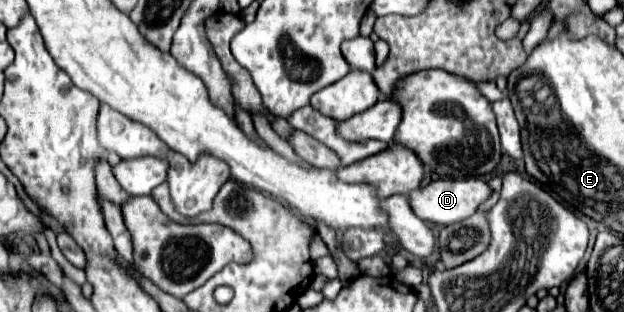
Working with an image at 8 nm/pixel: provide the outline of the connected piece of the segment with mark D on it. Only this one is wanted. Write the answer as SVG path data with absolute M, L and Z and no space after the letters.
M442 178L434 180L424 188L416 188L406 194L412 212L422 218L424 222L430 224L440 224L448 226L454 222L462 222L464 218L470 218L470 214L476 212L476 208L490 196L490 186L484 180L478 178L464 178L464 180L452 180L452 178Z

